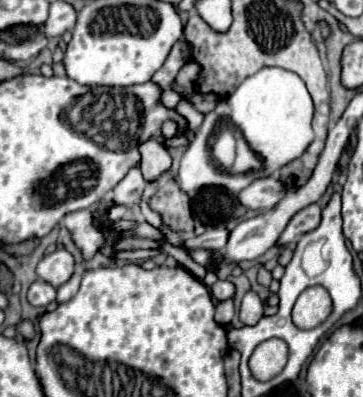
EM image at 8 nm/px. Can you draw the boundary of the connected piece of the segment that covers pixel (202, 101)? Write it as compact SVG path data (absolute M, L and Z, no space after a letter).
M195 90L195 92L189 96L189 102L193 104L193 108L195 108L197 112L207 114L207 112L211 112L211 110L217 106L219 96L213 96L213 94L209 94L209 96L201 96L201 92Z

